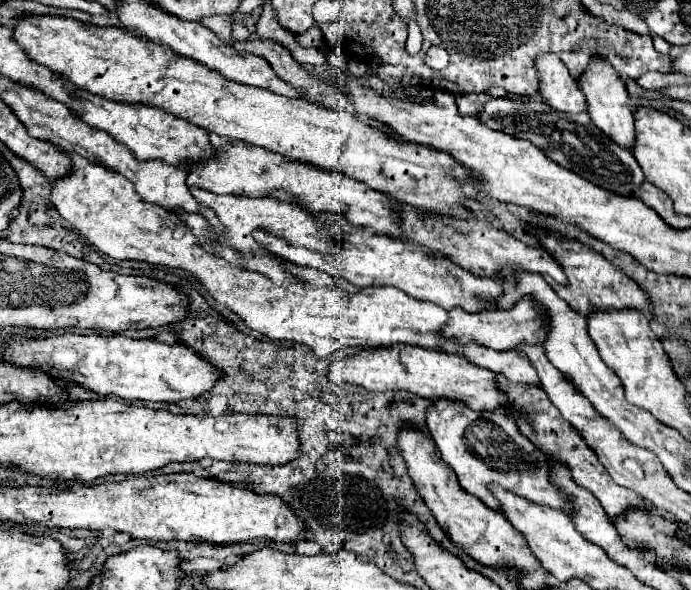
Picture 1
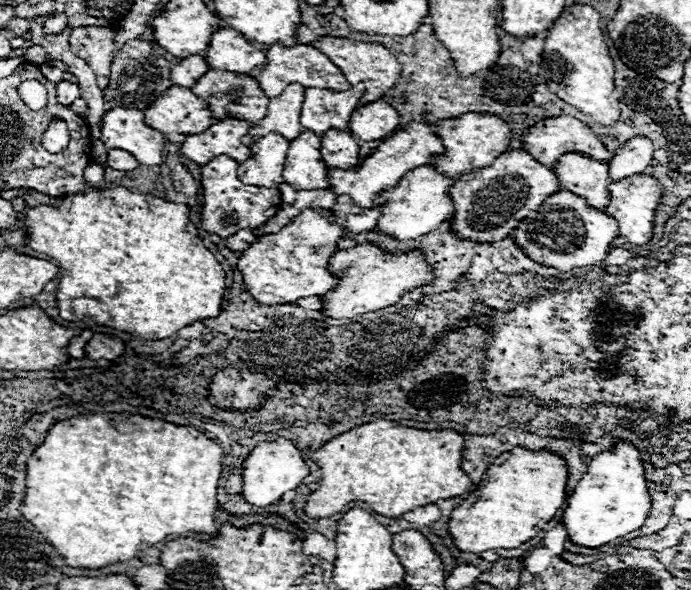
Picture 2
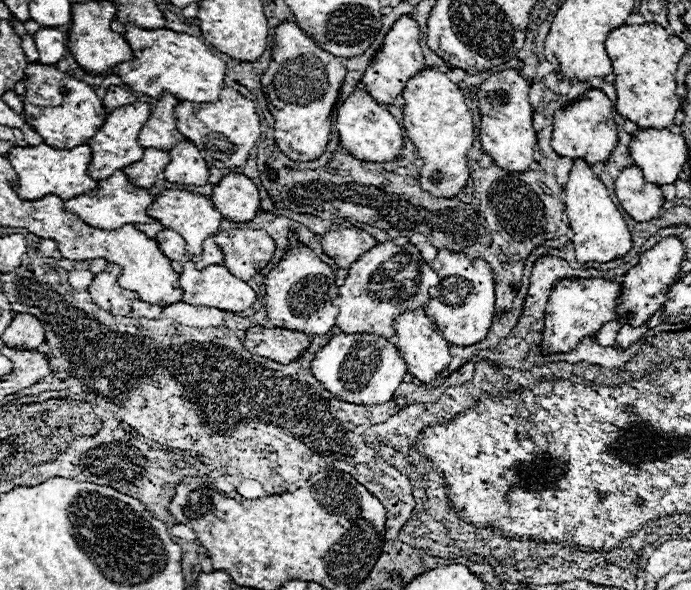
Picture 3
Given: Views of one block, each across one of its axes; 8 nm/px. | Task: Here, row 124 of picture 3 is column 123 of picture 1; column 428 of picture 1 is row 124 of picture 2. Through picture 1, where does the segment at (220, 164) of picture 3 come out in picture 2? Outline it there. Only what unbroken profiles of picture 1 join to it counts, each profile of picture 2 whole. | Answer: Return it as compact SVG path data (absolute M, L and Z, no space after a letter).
M364 84L352 86L344 92L332 92L324 88L306 88L300 122L306 130L322 136L328 128L348 130L350 116L358 108L364 94Z

